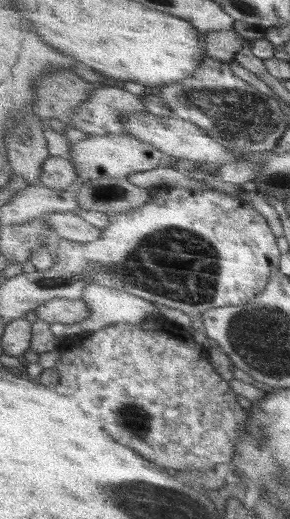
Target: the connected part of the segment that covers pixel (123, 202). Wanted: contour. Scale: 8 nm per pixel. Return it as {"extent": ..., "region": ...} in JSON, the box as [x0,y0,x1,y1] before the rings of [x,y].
{"extent":[77,176,174,213],"region":[[[101,176],[101,179],[87,180],[83,182],[77,199],[79,199],[79,205],[82,208],[91,209],[91,211],[101,210],[103,213],[111,213],[111,211],[117,211],[117,213],[129,213],[133,209],[139,209],[139,207],[145,207],[147,203],[151,203],[159,193],[163,191],[170,191],[174,188],[169,184],[161,184],[159,186],[153,186],[150,189],[147,187],[139,187],[135,183],[129,181],[129,176],[113,177],[113,176]]]}

